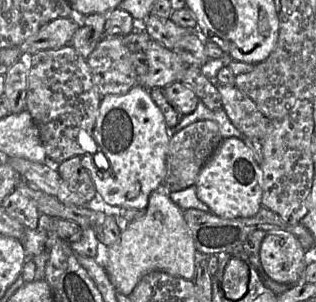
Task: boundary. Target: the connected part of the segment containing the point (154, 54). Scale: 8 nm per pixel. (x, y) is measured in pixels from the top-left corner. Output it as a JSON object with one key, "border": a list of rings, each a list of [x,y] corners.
{"border":[[[150,40],[146,50],[148,71],[139,77],[139,85],[151,91],[154,88],[166,88],[180,82],[182,71],[189,67],[172,50]]]}

